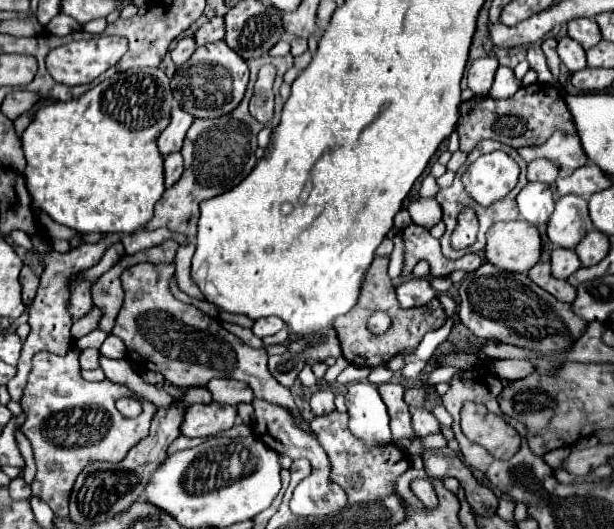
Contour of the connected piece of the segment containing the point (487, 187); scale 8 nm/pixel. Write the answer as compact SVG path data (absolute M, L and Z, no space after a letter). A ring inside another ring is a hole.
M490 152L480 156L462 176L469 196L488 206L506 196L518 182L518 164L504 152Z

